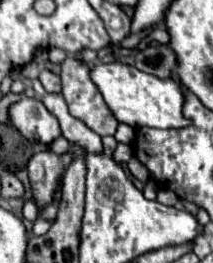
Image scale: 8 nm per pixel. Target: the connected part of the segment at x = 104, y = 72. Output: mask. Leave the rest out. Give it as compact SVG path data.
M119 61L97 65L91 69L91 79L99 87L107 107L113 111L117 121L135 127L157 127L157 129L181 129L191 125L183 115L185 91L177 79L159 79L143 73L137 67L123 65Z

